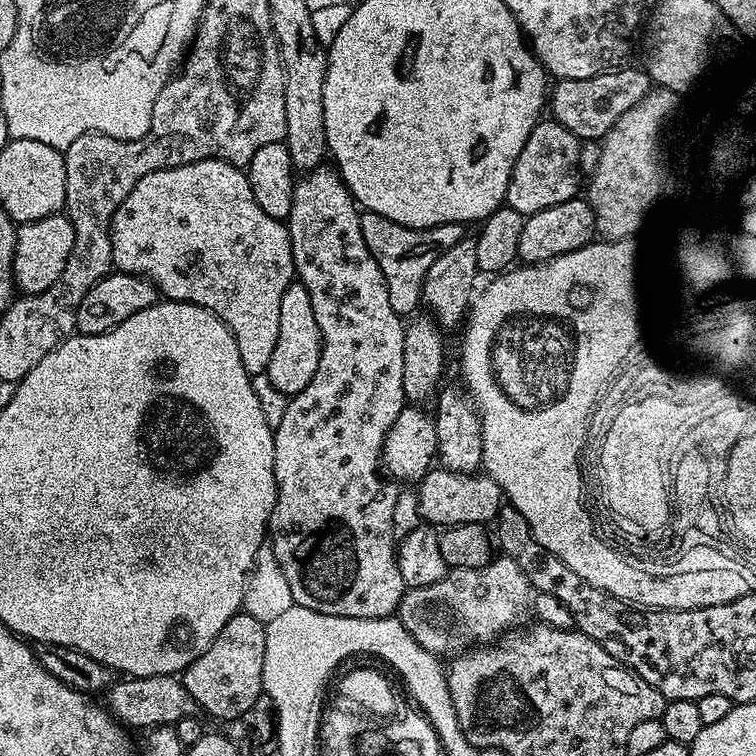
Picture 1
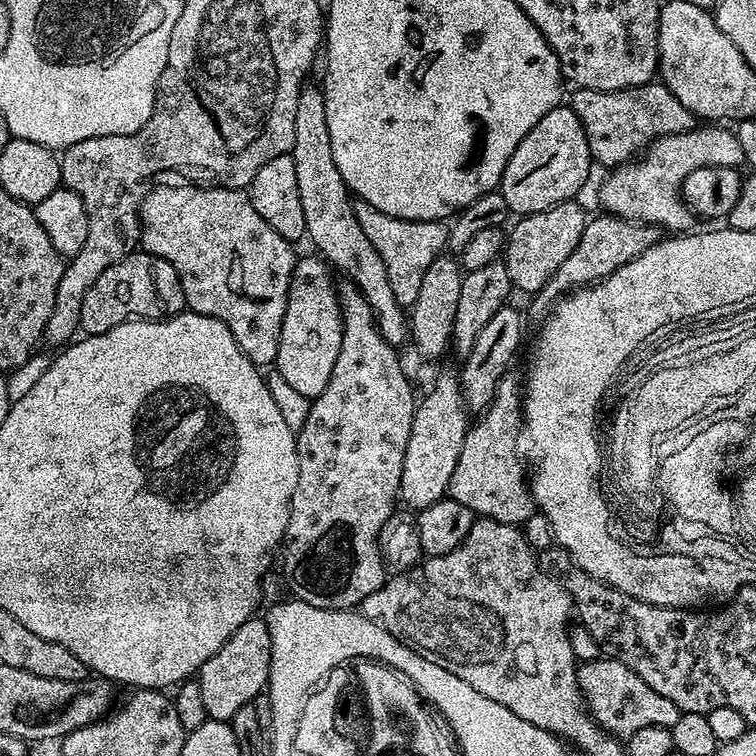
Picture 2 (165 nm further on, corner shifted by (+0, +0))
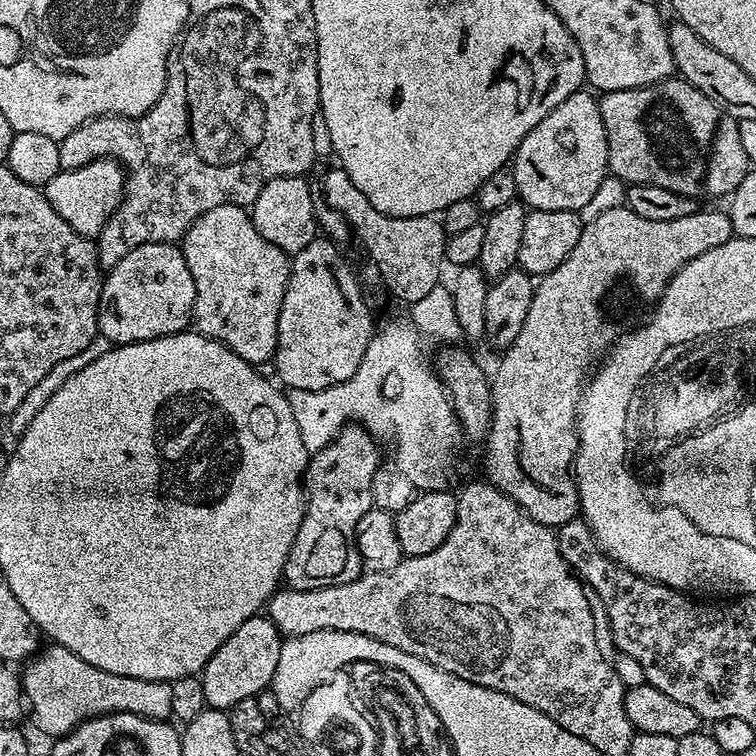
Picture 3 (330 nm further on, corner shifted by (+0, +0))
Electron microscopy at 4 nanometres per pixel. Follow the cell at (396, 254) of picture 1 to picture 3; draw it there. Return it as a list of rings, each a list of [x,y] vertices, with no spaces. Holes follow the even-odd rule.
[[[333,166],[324,176],[324,196],[323,203],[329,204],[334,210],[338,210],[338,214],[342,214],[346,218],[352,235],[364,247],[366,255],[372,259],[372,264],[376,267],[378,275],[384,279],[384,284],[397,296],[400,300],[405,300],[408,306],[417,304],[422,298],[426,298],[426,294],[430,294],[430,290],[434,290],[440,283],[440,267],[445,267],[444,258],[444,235],[443,223],[436,216],[411,216],[410,218],[398,218],[397,216],[387,216],[382,214],[382,210],[374,210],[374,206],[370,206],[370,202],[366,202],[366,194],[362,194],[362,190],[358,190],[358,186],[354,186],[354,182],[350,182],[350,178],[346,174],[346,170],[339,166]]]

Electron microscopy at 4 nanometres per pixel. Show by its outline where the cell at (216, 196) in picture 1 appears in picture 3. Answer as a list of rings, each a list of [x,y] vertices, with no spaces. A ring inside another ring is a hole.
[[[239,204],[214,206],[188,228],[182,251],[194,277],[195,331],[222,342],[247,364],[261,366],[276,355],[278,314],[286,294],[289,253],[266,242],[254,226],[247,207]]]

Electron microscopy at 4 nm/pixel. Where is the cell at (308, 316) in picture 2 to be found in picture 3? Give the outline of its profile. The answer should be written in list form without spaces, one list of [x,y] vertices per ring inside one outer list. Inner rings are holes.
[[[317,238],[310,242],[310,246],[291,257],[286,294],[282,298],[282,310],[278,314],[278,338],[274,357],[276,372],[281,380],[279,383],[285,389],[297,388],[311,392],[326,390],[354,378],[374,335],[372,312],[364,301],[364,292],[356,281],[356,272],[339,251],[343,252],[333,241]]]

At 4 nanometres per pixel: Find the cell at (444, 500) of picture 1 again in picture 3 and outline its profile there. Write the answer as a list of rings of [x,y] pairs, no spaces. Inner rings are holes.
[[[626,206],[606,210],[598,218],[584,224],[578,238],[578,246],[570,250],[566,262],[550,274],[539,277],[532,289],[530,311],[518,338],[509,348],[503,349],[500,365],[490,376],[492,385],[492,425],[488,439],[482,445],[484,472],[487,483],[502,490],[534,522],[553,530],[577,519],[580,512],[580,495],[576,489],[574,461],[578,447],[576,435],[576,413],[580,393],[584,391],[586,377],[593,371],[598,358],[616,343],[621,335],[620,319],[639,300],[655,302],[664,293],[672,275],[688,260],[698,254],[722,246],[722,242],[733,239],[732,220],[727,211],[701,212],[695,210],[682,218],[670,222],[650,222],[634,214]]]

